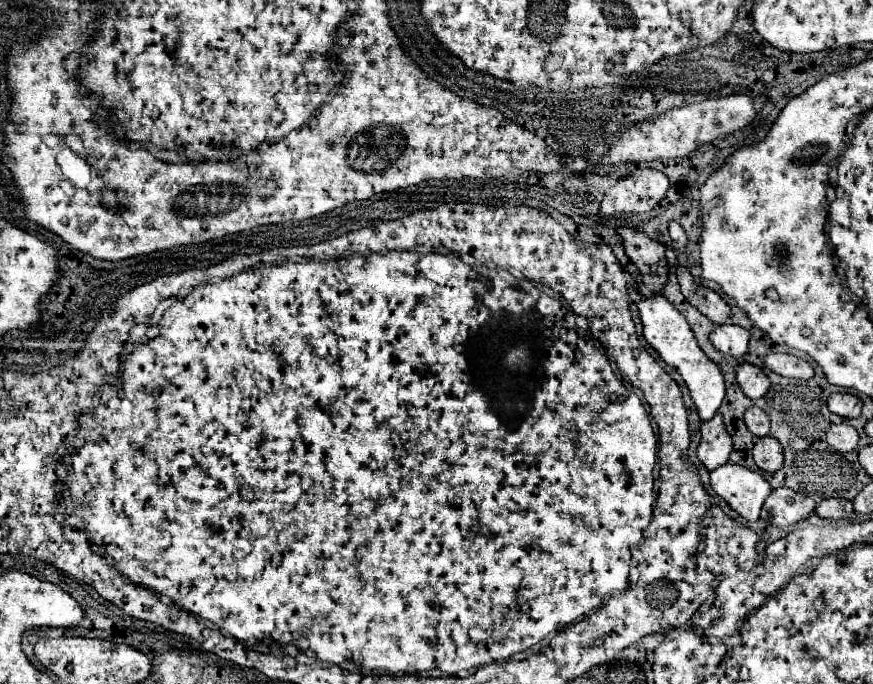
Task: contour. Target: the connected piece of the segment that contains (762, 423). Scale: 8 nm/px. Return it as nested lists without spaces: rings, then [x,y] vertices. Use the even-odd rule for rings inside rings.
[[[748,407],[744,413],[744,423],[756,437],[764,437],[770,431],[770,419],[760,407]]]

